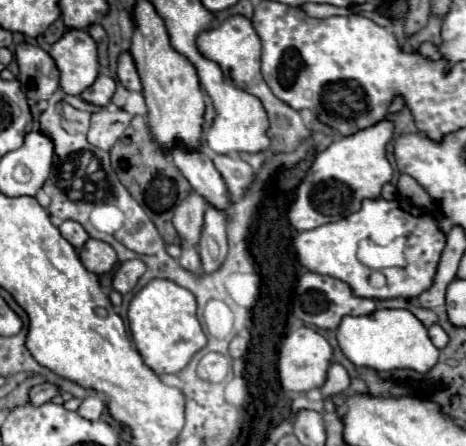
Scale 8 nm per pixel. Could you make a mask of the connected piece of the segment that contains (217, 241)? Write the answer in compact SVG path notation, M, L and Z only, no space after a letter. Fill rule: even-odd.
M206 204L206 214L204 214L204 226L202 226L202 234L200 234L198 252L200 252L204 272L214 272L224 262L226 252L228 252L226 216L224 216L222 210L218 210L212 204Z

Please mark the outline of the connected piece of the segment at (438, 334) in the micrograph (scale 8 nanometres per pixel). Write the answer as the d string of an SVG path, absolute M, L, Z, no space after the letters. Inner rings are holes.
M432 324L432 326L428 328L428 336L430 336L430 340L432 340L432 344L434 344L436 348L442 348L442 346L448 342L446 332L444 332L438 324Z

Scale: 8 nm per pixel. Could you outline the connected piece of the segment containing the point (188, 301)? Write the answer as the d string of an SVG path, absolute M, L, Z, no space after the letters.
M154 278L130 302L128 322L132 340L144 360L158 376L180 372L192 356L206 346L206 334L196 318L194 296L176 282Z

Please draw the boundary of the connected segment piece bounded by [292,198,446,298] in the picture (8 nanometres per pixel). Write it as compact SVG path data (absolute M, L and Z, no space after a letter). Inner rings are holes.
M406 198L396 200L366 200L358 212L338 222L322 224L308 232L298 232L292 238L292 246L298 254L298 262L316 274L326 274L346 282L352 288L352 294L362 298L410 298L428 290L436 272L436 264L446 246L446 236L440 232L436 220L422 208L414 206ZM408 236L406 242L406 266L402 268L386 268L382 274L386 276L386 284L382 288L370 286L368 278L372 270L358 262L358 242L364 238L372 238L374 242L392 242L392 238Z

